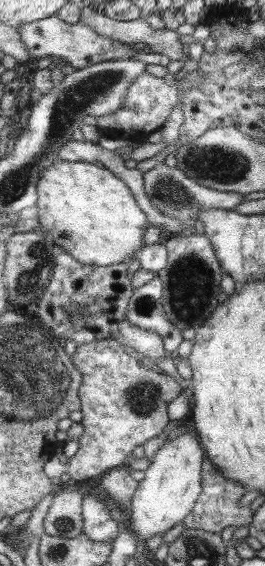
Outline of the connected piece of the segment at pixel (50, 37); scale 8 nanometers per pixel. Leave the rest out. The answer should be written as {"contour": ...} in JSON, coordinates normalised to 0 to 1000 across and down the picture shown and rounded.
{"contour":[[[211,28],[162,32],[117,41],[72,42],[60,51],[79,65],[79,72],[102,80],[102,90],[109,90],[113,101],[200,101],[238,102],[253,106],[253,111],[283,122],[306,122],[328,118],[351,111],[374,111],[419,104],[460,106],[464,102],[498,101],[509,88],[491,85],[491,80],[472,76],[449,76],[449,72],[426,72],[426,69],[404,69],[389,62],[366,62],[343,48],[313,44],[313,41],[291,37],[275,44],[249,37],[223,34]]]}

